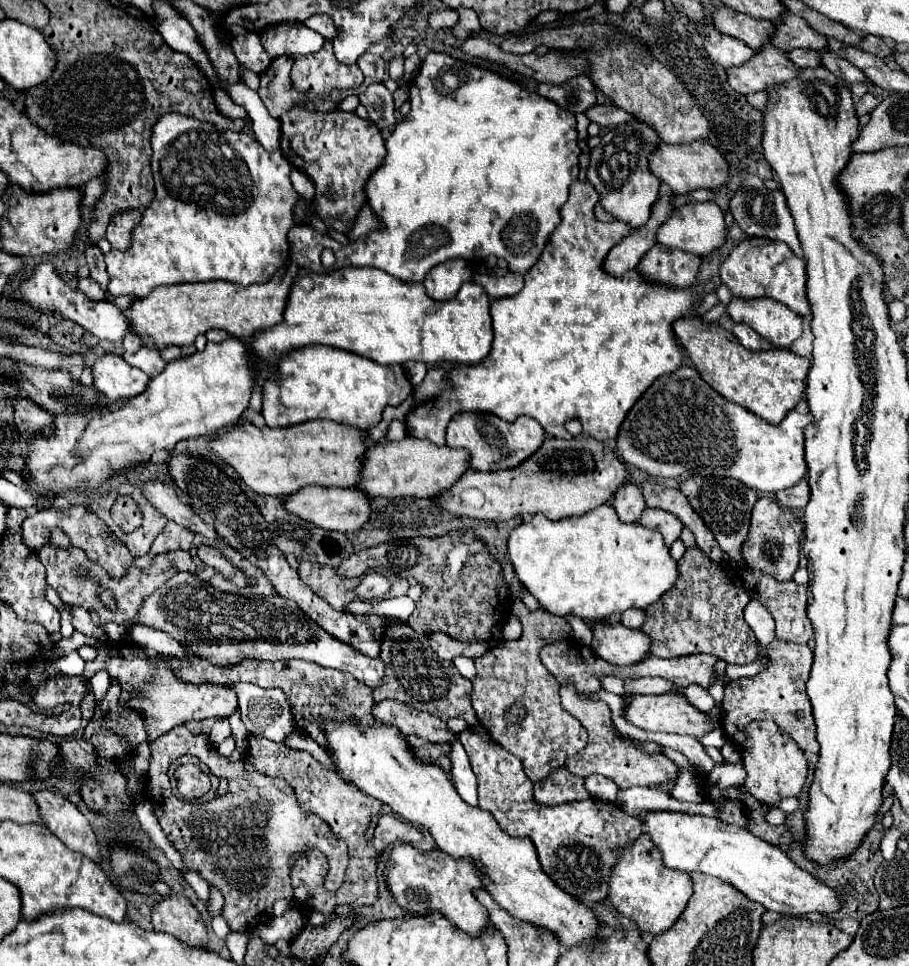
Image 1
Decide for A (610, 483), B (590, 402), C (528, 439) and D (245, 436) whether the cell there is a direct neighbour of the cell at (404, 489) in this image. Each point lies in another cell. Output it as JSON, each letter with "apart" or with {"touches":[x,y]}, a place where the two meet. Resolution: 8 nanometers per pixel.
{"A":{"touches":[451,486]},"B":{"touches":[426,439]},"C":{"touches":[462,448]},"D":{"touches":[360,468]}}

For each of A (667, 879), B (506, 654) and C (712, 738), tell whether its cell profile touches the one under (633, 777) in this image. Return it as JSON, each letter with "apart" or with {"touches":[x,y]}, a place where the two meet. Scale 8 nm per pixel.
{"A":"apart","B":{"touches":[578,720]},"C":"apart"}

